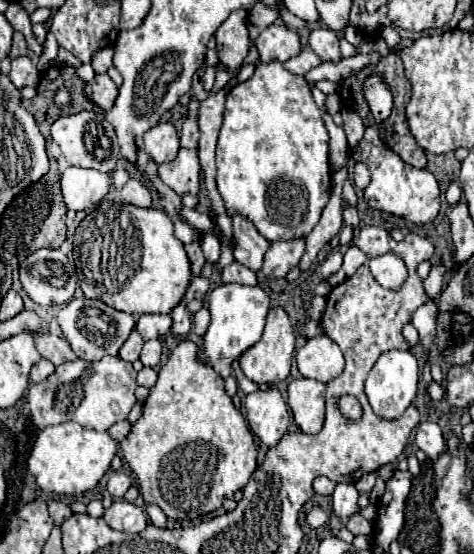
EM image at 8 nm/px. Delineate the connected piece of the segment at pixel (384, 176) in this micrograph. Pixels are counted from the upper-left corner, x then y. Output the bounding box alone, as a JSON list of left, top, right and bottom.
[352,126,440,224]

